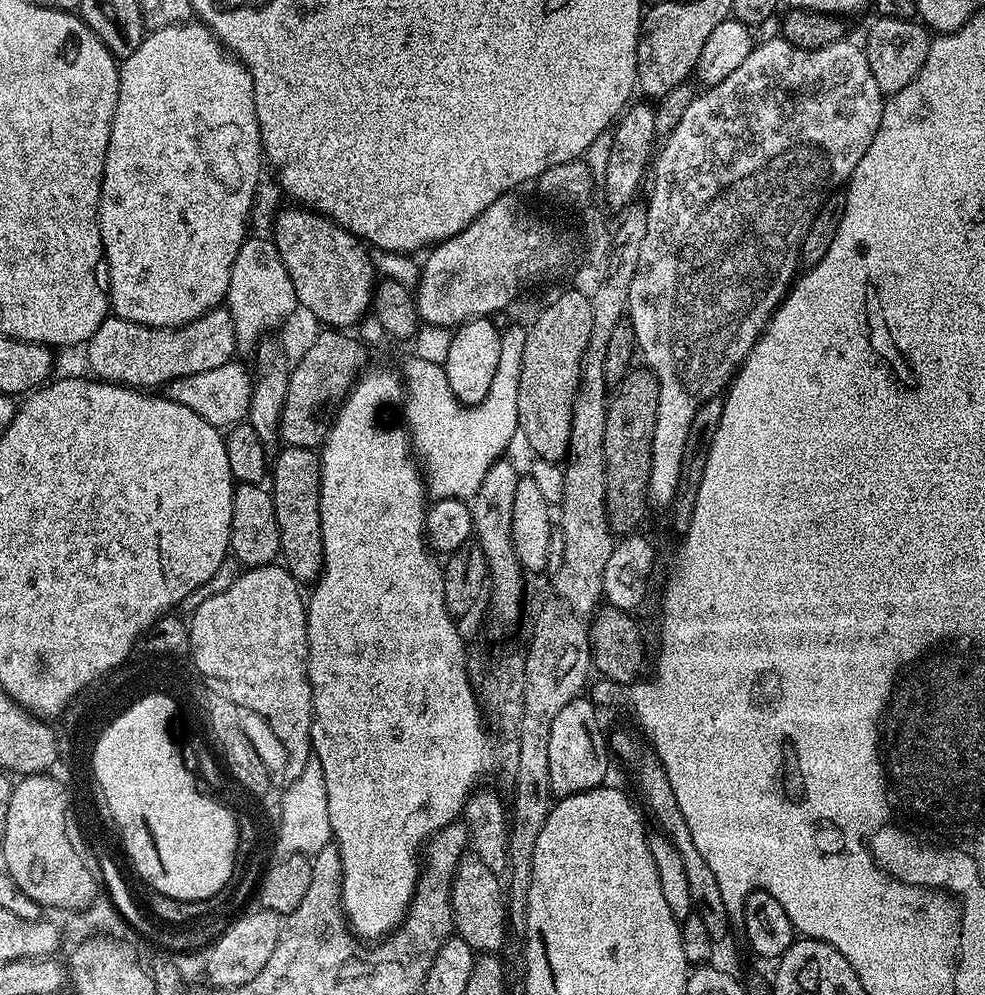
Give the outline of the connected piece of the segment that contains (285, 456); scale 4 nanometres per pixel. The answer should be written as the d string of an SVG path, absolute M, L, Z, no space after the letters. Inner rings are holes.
M281 447L270 464L270 491L278 518L283 567L287 568L301 585L311 585L319 580L320 571L324 569L319 455L310 448Z

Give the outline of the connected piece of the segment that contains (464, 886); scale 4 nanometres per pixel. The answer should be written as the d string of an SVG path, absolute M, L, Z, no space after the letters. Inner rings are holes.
M465 854L454 874L452 927L455 935L462 937L477 954L496 954L505 947L506 896L502 891L502 880L494 874L494 870L490 870L490 866L486 866L486 862L482 862L482 858L474 854Z

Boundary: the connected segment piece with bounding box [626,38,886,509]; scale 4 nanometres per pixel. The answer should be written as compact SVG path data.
M782 38L756 44L750 58L746 58L746 62L742 62L742 66L738 66L730 78L722 78L722 82L713 88L704 88L692 99L686 114L682 114L678 121L678 126L674 126L669 136L663 137L655 153L650 165L652 189L649 190L646 201L646 238L642 241L642 251L638 253L638 270L634 270L634 282L630 282L626 313L627 319L634 326L639 355L642 360L644 356L643 363L658 378L658 422L654 422L654 446L650 446L648 487L648 502L653 509L667 509L676 496L682 474L682 454L686 454L686 438L690 434L690 422L694 422L694 414L698 414L698 410L710 398L721 395L729 381L735 377L797 275L800 243L812 225L816 211L824 205L828 195L847 185L848 179L854 174L854 166L862 162L862 154L870 150L870 142L874 142L874 134L878 134L878 122L882 122L886 97L878 90L878 82L872 80L863 47L852 48L850 40L845 38L818 50L802 50Z

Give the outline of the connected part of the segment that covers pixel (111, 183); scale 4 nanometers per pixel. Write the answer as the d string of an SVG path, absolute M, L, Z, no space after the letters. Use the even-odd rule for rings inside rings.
M199 22L166 26L157 32L149 31L142 46L138 46L134 54L126 57L119 65L119 69L118 106L114 110L114 122L106 150L106 166L102 174L98 209L110 308L123 320L138 322L142 326L181 328L183 324L194 322L205 316L210 309L221 307L225 303L230 286L231 267L246 239L248 215L252 212L252 203L256 200L256 187L260 184L260 160L262 164L260 127L256 117L256 87L246 65L227 51L206 25Z

